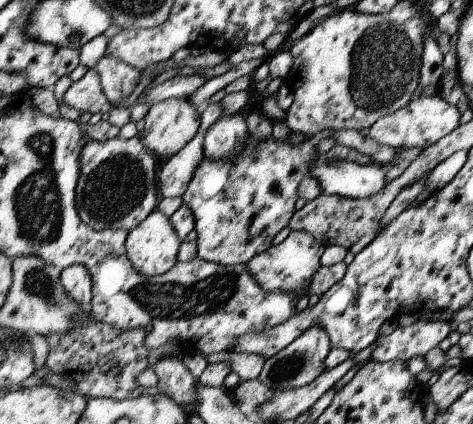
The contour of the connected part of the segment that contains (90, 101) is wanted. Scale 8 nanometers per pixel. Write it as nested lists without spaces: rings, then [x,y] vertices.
[[[94,69],[87,70],[82,78],[70,85],[64,93],[62,104],[80,113],[90,112],[92,115],[102,115],[111,108],[102,90],[100,76]]]

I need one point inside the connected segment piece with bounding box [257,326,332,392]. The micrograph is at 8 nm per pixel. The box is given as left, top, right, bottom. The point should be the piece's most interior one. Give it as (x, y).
(302, 361)

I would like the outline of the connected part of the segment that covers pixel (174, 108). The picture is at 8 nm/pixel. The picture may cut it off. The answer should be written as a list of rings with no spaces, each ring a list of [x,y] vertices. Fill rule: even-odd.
[[[170,98],[152,104],[144,117],[144,142],[163,160],[182,151],[200,128],[201,111],[188,99]]]

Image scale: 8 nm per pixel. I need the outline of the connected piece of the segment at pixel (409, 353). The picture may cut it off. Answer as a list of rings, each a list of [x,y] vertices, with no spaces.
[[[418,320],[410,326],[398,326],[388,336],[378,336],[371,360],[378,363],[402,360],[408,363],[414,356],[422,356],[436,348],[450,332],[449,321],[425,322]]]

